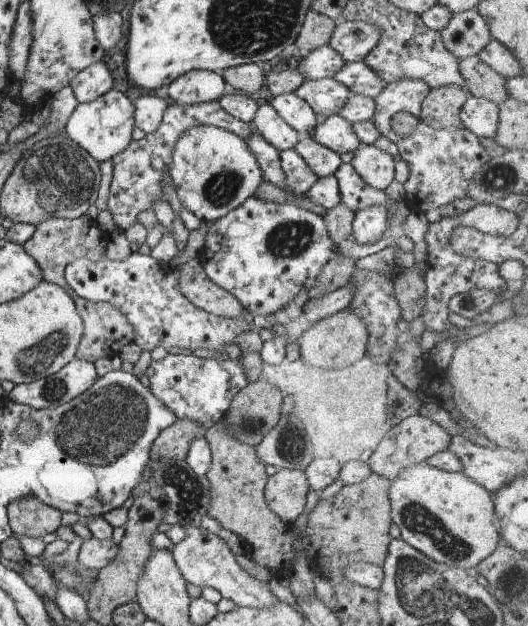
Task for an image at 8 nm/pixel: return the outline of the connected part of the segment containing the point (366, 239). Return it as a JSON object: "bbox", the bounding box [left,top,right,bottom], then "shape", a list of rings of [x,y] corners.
{"bbox":[351,206,388,245],"shape":[[[384,206],[367,207],[355,213],[352,223],[351,240],[360,245],[374,243],[388,227],[387,209]]]}

